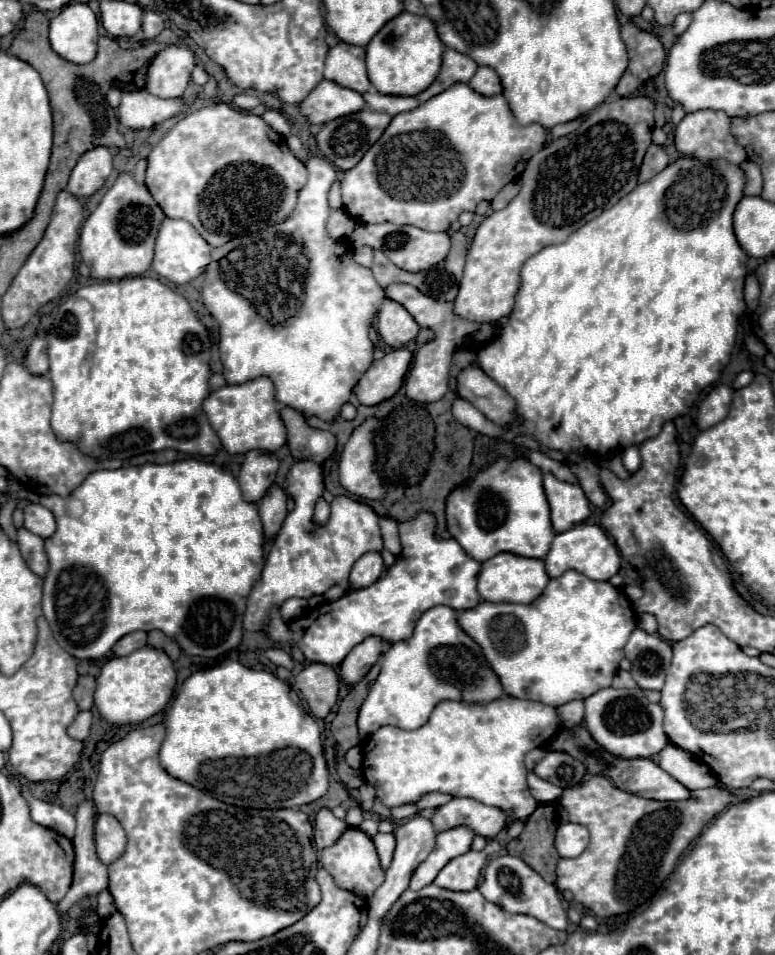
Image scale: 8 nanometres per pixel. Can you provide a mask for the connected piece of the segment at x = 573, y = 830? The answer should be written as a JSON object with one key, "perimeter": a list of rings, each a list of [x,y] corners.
{"perimeter":[[[561,823],[555,837],[555,847],[561,857],[579,857],[589,845],[589,831],[577,823]]]}

